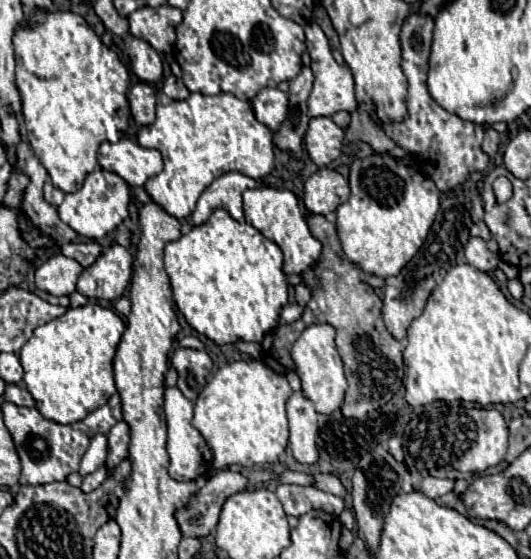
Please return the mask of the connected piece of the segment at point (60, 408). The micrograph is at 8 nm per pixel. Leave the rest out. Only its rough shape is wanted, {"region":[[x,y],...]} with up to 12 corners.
{"region":[[85,304],[21,348],[23,382],[57,424],[117,390],[123,320]]}

